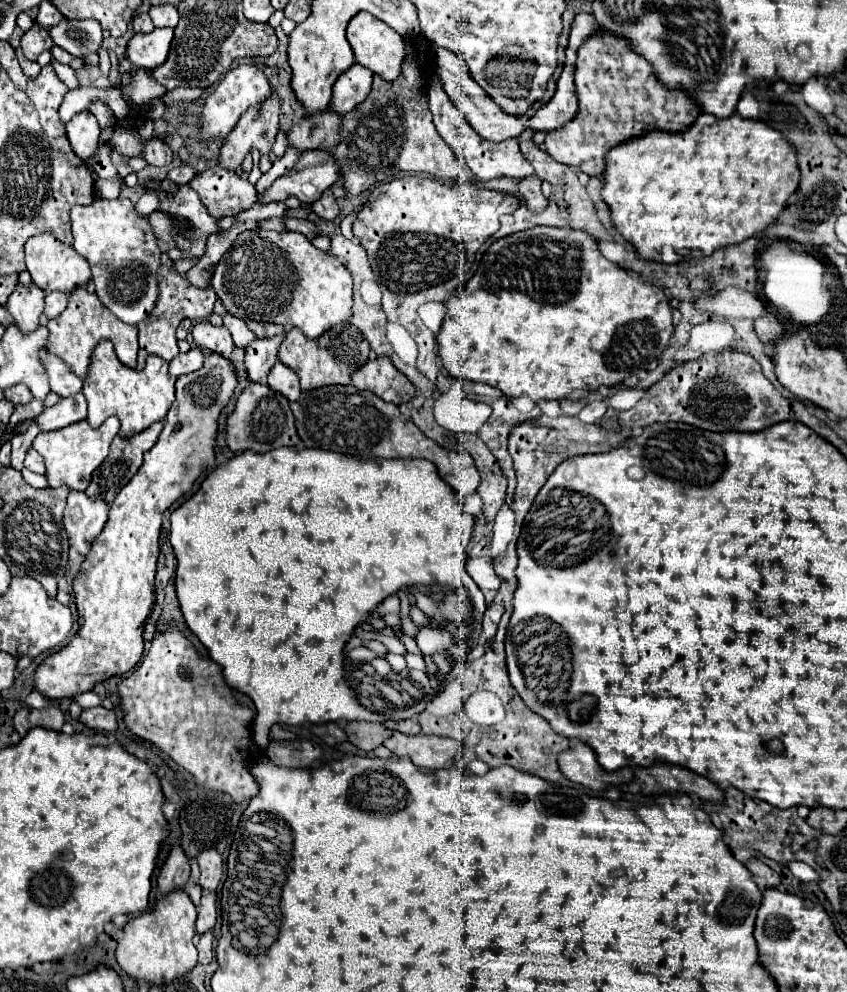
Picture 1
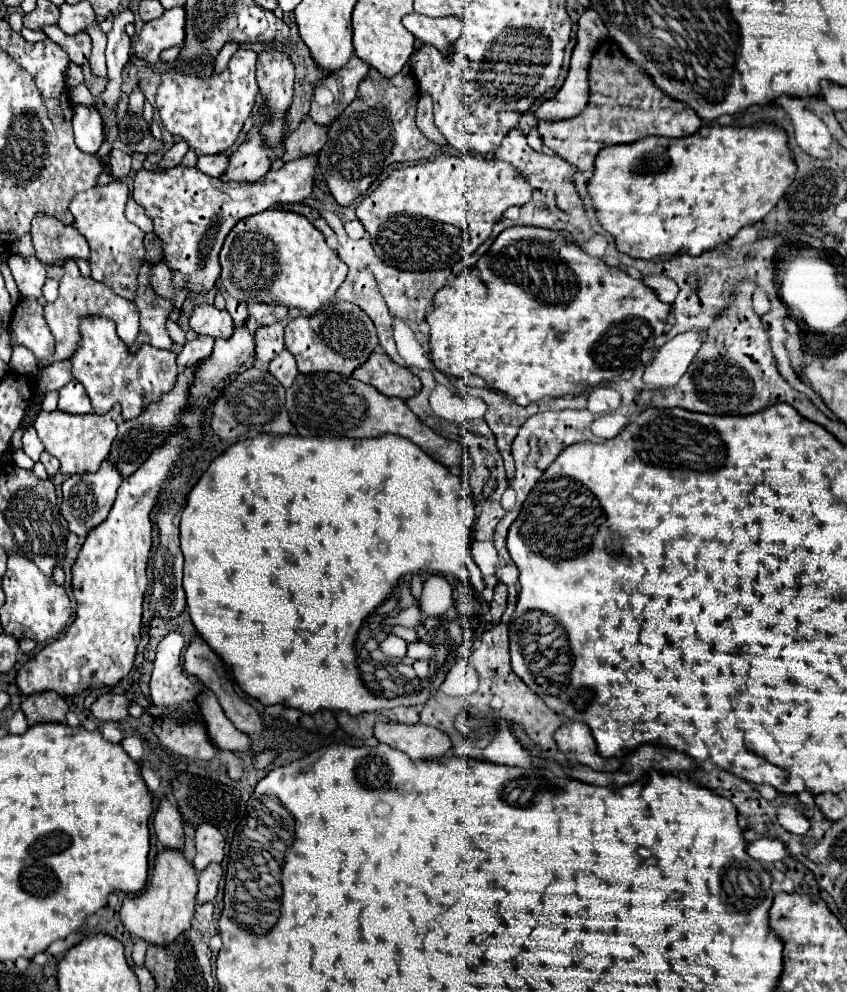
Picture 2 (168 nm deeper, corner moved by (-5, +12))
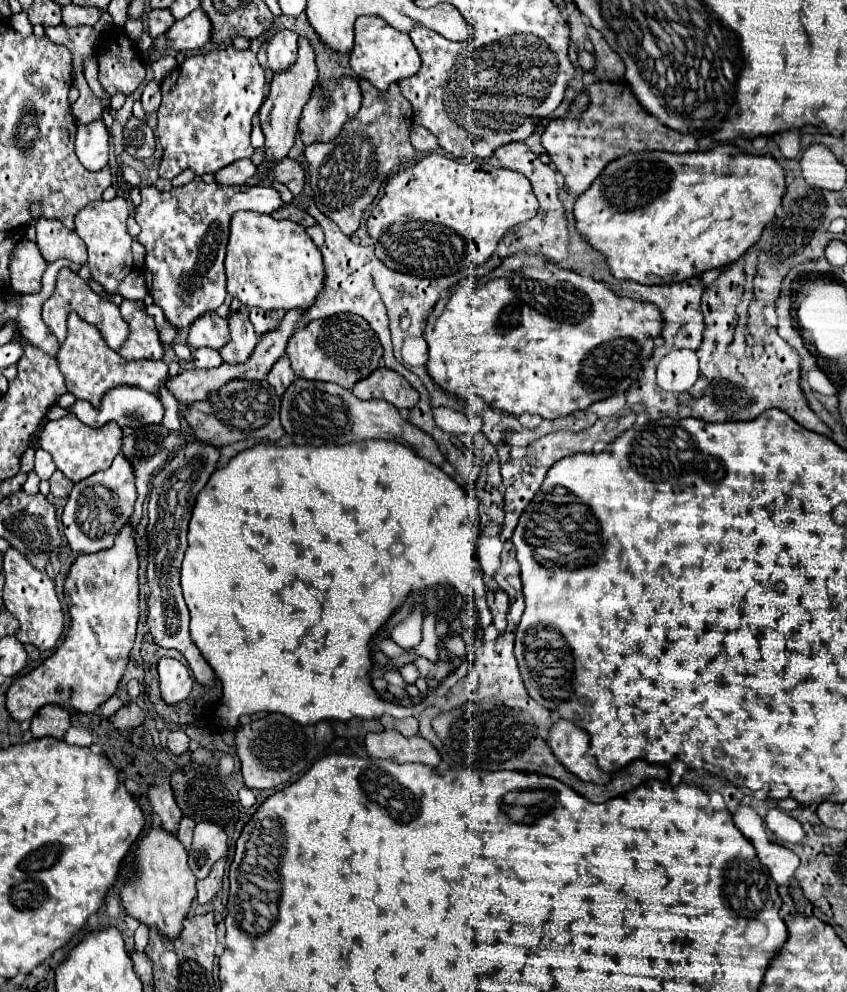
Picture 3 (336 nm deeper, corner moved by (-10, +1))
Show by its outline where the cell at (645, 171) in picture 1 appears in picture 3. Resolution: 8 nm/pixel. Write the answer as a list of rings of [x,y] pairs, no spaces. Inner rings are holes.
[[[719,145],[711,151],[695,151],[695,153],[683,153],[683,155],[663,153],[663,151],[647,151],[647,153],[625,155],[625,157],[611,161],[601,171],[601,175],[593,181],[593,185],[577,197],[575,221],[577,221],[577,231],[589,239],[591,247],[601,251],[603,255],[607,255],[607,263],[611,267],[611,273],[617,279],[631,279],[631,281],[649,285],[647,277],[651,273],[651,275],[657,275],[659,279],[663,279],[665,283],[671,283],[671,281],[689,279],[691,275],[701,275],[701,273],[705,273],[707,269],[713,269],[713,267],[727,267],[729,263],[739,259],[753,243],[759,241],[765,225],[771,223],[777,217],[775,211],[781,205],[783,195],[785,195],[785,169],[771,155],[759,155],[759,157],[747,155],[747,153],[739,151],[739,147],[735,147],[735,145]]]

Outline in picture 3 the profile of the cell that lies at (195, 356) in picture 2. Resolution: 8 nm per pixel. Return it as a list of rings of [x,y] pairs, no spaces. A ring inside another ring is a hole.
[[[201,347],[193,353],[193,363],[197,369],[211,369],[211,367],[219,367],[223,363],[221,355],[217,349],[209,349],[209,347]]]

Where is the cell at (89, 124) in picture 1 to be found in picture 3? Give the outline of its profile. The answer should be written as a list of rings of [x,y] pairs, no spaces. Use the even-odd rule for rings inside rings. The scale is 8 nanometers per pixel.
[[[101,119],[77,127],[75,151],[77,151],[79,161],[91,171],[103,169],[107,165],[109,133],[107,133],[107,127]]]

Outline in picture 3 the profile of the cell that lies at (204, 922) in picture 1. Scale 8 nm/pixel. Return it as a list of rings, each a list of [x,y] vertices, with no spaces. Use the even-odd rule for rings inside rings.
[[[221,859],[219,863],[215,863],[215,867],[213,867],[211,873],[207,875],[207,879],[203,879],[203,881],[197,883],[197,891],[199,891],[197,901],[199,901],[201,905],[209,903],[209,901],[219,893],[221,885],[223,885],[223,869],[225,869],[225,859]]]

